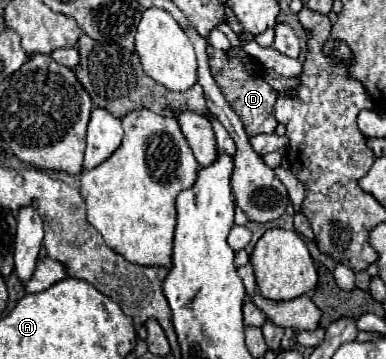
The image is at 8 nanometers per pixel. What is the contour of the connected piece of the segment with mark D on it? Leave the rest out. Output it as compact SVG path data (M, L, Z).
M244 46L230 48L228 52L226 50L210 48L208 58L210 58L208 62L210 62L210 70L212 70L212 76L214 76L216 84L220 86L222 94L230 102L232 110L240 116L248 136L256 136L256 134L262 134L262 132L264 134L272 134L276 130L276 126L278 126L278 122L274 118L274 104L276 104L278 92L262 76L250 74L246 70L244 60L248 60L248 54L246 54Z

